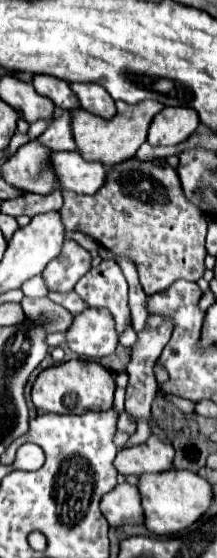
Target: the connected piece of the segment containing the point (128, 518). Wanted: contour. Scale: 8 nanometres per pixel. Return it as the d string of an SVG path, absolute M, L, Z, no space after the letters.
M117 484L101 500L101 512L107 518L109 526L121 524L143 524L143 506L141 494L131 484Z

